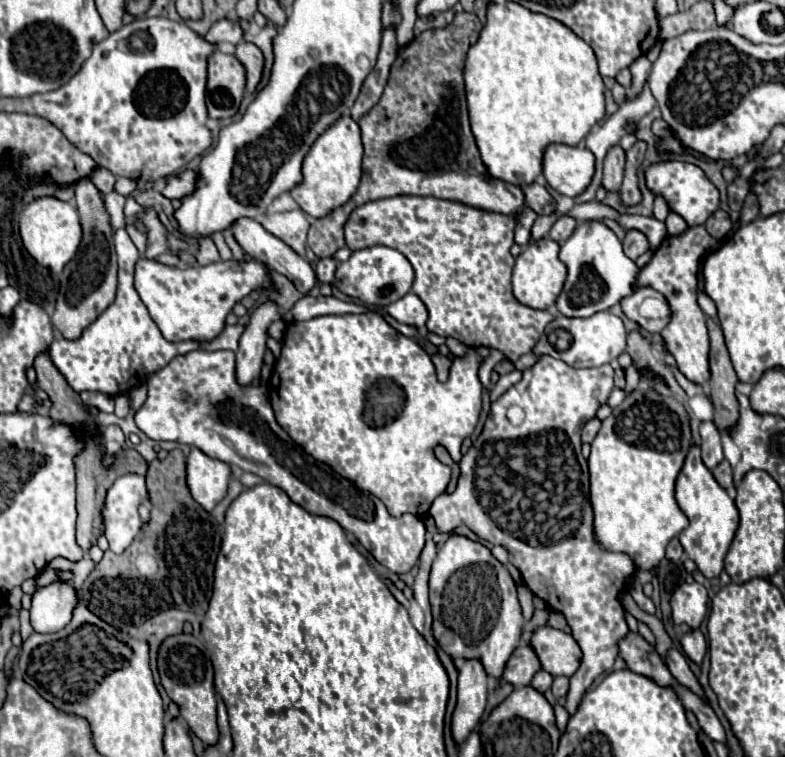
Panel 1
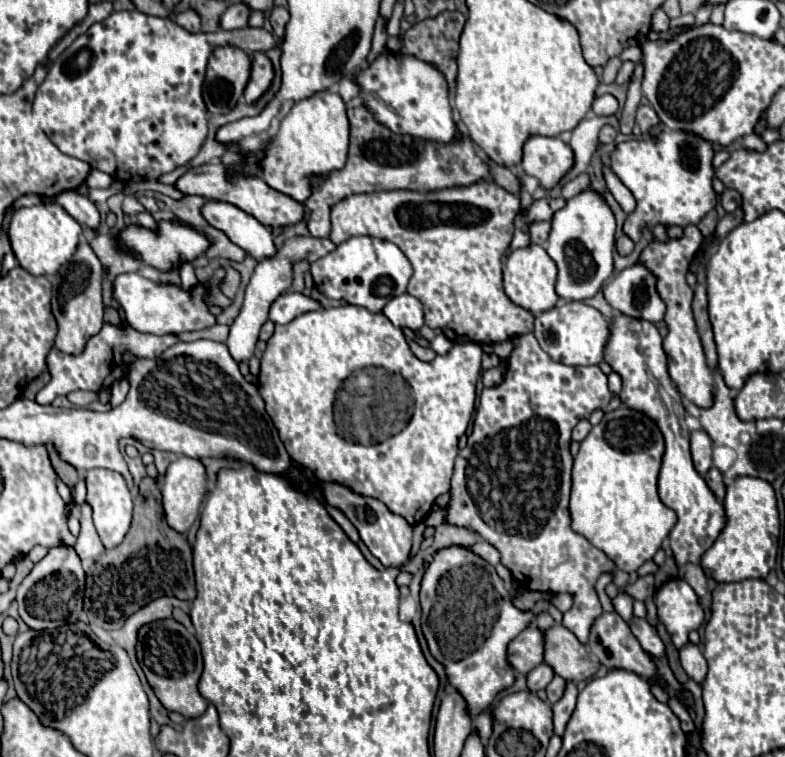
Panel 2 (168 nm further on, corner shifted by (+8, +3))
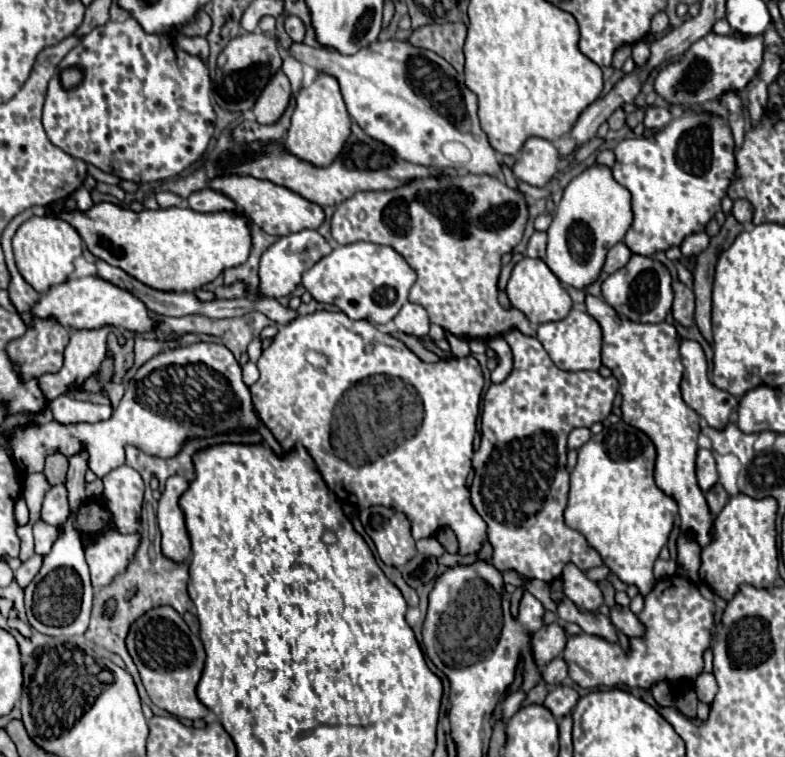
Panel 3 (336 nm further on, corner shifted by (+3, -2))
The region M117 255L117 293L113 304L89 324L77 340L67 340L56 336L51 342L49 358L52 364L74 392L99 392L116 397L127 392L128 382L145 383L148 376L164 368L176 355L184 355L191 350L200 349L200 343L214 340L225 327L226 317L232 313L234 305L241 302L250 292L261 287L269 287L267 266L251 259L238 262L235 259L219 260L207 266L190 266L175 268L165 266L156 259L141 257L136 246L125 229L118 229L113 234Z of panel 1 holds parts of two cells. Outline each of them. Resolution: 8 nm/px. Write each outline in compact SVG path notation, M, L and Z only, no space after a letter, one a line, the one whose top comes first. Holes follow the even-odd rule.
M125 229L116 230L113 239L119 269L113 304L104 309L93 324L89 324L80 338L67 340L58 335L49 349L50 361L77 393L89 390L116 397L127 392L128 382L145 383L148 376L164 368L176 355L200 349L200 343L195 340L169 342L164 339L134 288L134 269L141 254Z
M141 257L134 269L134 288L150 318L169 342L214 340L224 329L226 317L232 313L234 305L250 292L269 285L267 266L254 259L241 262L220 259L207 266L171 268L156 259Z

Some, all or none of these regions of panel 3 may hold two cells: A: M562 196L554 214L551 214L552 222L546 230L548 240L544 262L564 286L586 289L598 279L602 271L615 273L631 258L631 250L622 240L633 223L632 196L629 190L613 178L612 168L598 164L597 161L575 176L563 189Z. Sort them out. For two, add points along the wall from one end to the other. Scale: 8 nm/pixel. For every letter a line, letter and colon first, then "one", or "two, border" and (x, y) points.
A: two, border (622, 241), (615, 243), (606, 252), (601, 267), (602, 270)

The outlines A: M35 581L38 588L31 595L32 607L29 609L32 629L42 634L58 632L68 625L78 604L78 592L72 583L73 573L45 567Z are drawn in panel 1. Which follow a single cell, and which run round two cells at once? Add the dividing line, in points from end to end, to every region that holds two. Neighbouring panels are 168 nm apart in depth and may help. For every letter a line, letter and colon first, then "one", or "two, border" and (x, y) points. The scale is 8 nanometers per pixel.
A: two, border (71, 582), (58, 579), (38, 587)

